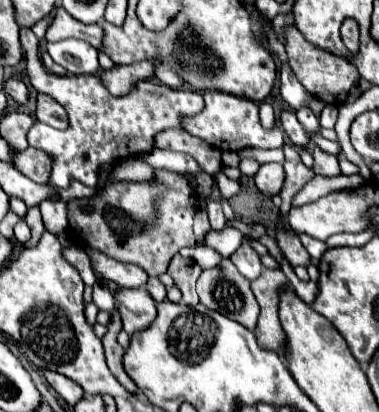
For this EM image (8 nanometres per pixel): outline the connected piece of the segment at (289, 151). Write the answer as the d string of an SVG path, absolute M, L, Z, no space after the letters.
M284 146L284 170L286 170L286 188L282 188L280 192L280 198L282 198L282 206L280 206L280 212L278 216L282 218L284 214L288 214L290 210L290 202L292 202L292 196L296 192L300 192L304 188L306 182L312 180L314 172L308 170L302 160L300 160L300 154L294 146Z

